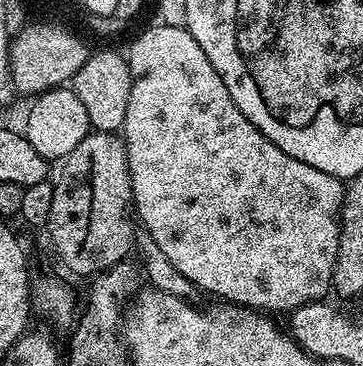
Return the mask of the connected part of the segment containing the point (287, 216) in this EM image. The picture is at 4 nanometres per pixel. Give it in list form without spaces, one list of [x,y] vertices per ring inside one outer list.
[[[156,23],[149,24],[144,33],[139,33],[135,37],[135,42],[131,45],[131,50],[126,50],[125,56],[127,65],[131,69],[131,90],[129,91],[129,111],[125,111],[125,123],[121,130],[121,136],[127,147],[127,162],[129,163],[129,171],[131,172],[131,196],[133,198],[133,209],[139,212],[139,217],[143,220],[142,228],[149,235],[153,235],[153,239],[157,243],[157,247],[161,247],[161,251],[165,251],[165,259],[169,259],[169,263],[173,263],[173,267],[177,267],[177,271],[181,271],[181,275],[185,275],[185,279],[189,279],[195,285],[196,290],[212,293],[212,298],[218,299],[223,303],[233,305],[241,305],[256,311],[271,311],[267,309],[284,309],[290,311],[300,309],[302,305],[307,305],[311,301],[317,301],[326,298],[328,289],[332,288],[331,280],[333,279],[333,267],[337,263],[337,247],[339,246],[339,215],[343,207],[343,194],[345,185],[340,178],[333,175],[325,175],[325,171],[317,171],[317,167],[309,167],[309,163],[301,163],[301,159],[293,159],[293,155],[285,155],[285,151],[281,151],[281,147],[274,145],[267,136],[253,123],[249,123],[249,119],[245,119],[243,112],[235,106],[233,99],[229,95],[229,91],[225,87],[225,83],[221,79],[219,72],[213,67],[213,63],[209,63],[209,59],[205,55],[205,51],[201,51],[201,43],[197,43],[197,39],[193,39],[193,35],[186,27],[181,26],[163,26]]]

